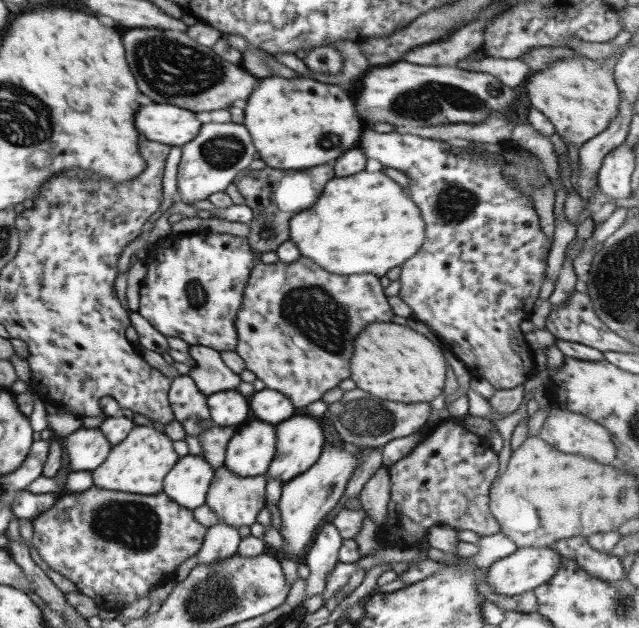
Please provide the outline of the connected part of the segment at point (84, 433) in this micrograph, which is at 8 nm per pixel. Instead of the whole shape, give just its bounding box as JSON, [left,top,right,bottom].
[64,427,110,471]

